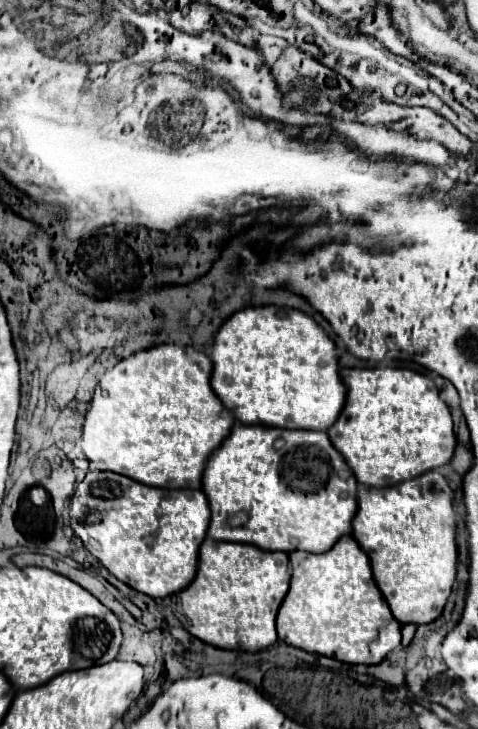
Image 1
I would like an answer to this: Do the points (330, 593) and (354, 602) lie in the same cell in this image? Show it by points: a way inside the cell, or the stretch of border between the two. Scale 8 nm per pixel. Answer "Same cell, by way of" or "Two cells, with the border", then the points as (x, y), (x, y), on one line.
Same cell, by way of (340, 613)

